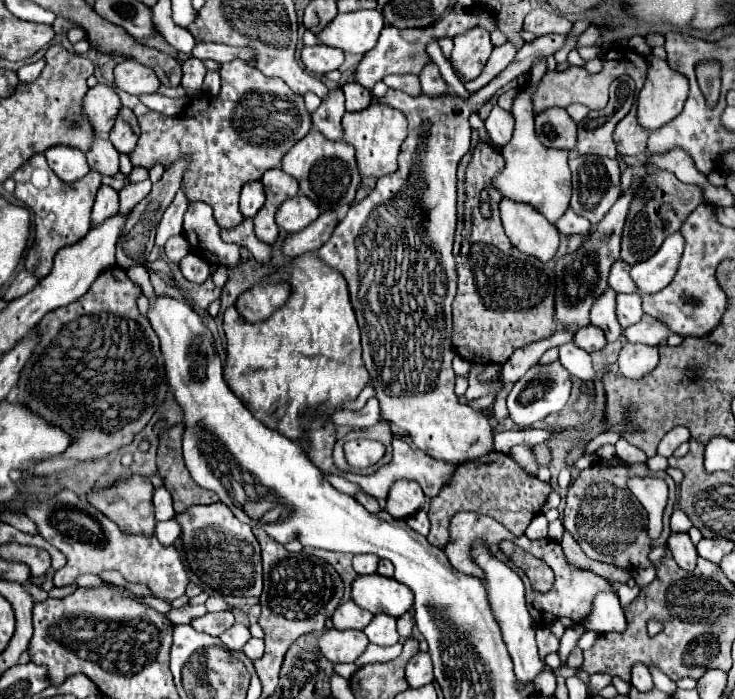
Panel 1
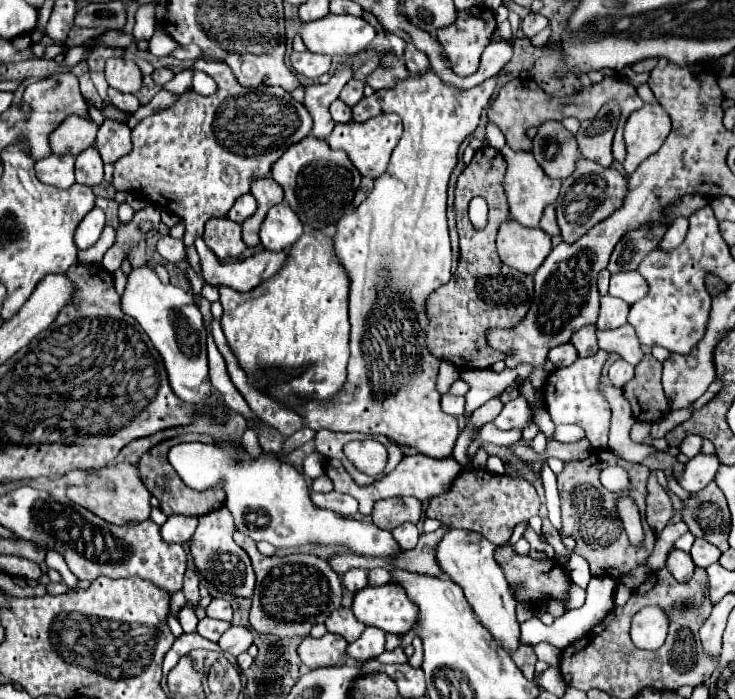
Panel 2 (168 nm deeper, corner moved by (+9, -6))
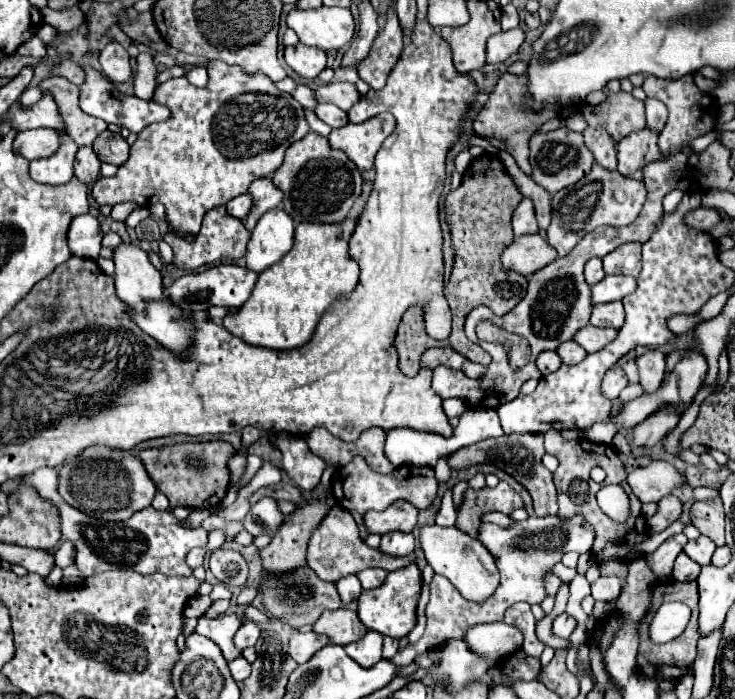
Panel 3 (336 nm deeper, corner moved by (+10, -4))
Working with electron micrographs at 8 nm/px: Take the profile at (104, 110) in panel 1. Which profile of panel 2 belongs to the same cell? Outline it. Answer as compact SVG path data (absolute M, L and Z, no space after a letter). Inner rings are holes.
M68 118L50 134L52 154L80 154L94 146L98 124L82 118Z

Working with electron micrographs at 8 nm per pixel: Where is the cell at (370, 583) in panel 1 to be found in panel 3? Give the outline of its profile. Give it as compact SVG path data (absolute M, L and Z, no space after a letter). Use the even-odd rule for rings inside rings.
M409 564L401 570L389 572L385 584L381 584L375 590L363 590L359 600L357 600L357 614L359 620L369 628L375 630L383 636L391 636L391 638L403 638L407 636L413 626L417 624L417 602L419 602L419 594L421 594L421 570L415 564Z

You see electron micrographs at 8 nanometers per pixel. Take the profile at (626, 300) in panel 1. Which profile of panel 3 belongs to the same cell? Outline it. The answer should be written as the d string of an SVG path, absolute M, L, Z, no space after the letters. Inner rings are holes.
M607 302L607 304L597 304L591 314L591 324L593 326L609 326L609 328L621 328L625 320L623 312L623 302Z

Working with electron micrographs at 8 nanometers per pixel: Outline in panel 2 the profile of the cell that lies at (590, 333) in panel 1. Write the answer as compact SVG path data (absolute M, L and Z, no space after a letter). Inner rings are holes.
M562 344L562 346L556 346L548 352L548 360L560 368L560 366L570 366L574 360L576 360L576 354L574 354L574 348L568 346L568 344Z

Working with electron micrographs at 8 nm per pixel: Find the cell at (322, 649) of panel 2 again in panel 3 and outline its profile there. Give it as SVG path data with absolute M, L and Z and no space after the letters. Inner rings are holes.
M295 632L289 640L289 654L293 656L295 662L305 664L315 652L319 652L321 648L325 648L329 644L331 644L329 636L321 636L315 632L307 632L307 634Z

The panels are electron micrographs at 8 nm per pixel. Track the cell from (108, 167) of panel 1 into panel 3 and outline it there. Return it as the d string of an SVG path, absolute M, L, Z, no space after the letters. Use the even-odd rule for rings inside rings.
M83 146L79 148L77 156L75 156L75 178L81 180L83 184L91 186L101 172L101 162L97 158L97 154L93 152L91 146Z

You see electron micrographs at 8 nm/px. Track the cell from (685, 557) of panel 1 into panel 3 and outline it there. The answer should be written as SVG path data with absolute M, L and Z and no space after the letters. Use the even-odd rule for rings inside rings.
M681 552L675 560L673 566L673 578L679 582L687 582L687 580L695 580L699 576L701 566L697 562L693 562L685 552Z

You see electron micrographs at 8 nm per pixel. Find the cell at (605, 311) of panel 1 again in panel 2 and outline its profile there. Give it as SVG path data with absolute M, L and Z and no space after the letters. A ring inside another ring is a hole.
M584 326L584 330L578 330L570 338L570 344L576 348L578 358L586 358L586 356L592 356L592 354L598 352L598 344L596 344L596 338L594 338L594 328L596 326Z

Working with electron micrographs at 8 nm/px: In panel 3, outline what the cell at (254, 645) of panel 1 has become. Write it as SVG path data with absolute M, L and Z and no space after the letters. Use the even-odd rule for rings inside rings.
M239 656L237 660L231 660L231 662L229 662L229 668L231 668L231 674L233 674L233 678L235 678L237 682L245 680L245 678L251 674L251 664L249 664L243 656Z

